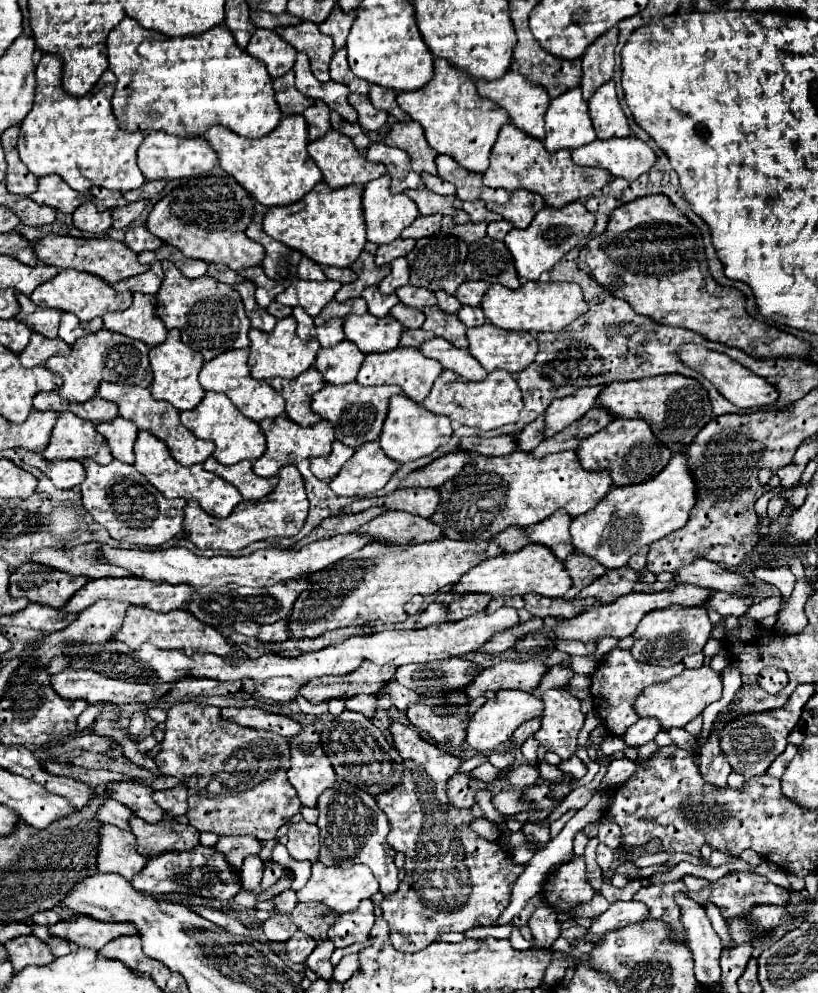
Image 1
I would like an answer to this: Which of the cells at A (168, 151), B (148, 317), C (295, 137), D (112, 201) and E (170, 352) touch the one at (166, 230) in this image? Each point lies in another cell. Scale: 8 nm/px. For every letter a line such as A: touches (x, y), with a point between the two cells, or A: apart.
A: touches (196, 176)
B: apart
C: touches (241, 185)
D: apart
E: apart

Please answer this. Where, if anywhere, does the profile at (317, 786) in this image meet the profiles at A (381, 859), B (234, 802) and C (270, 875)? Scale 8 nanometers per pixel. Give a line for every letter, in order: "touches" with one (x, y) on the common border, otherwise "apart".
A: touches (325, 791)
B: touches (289, 779)
C: apart

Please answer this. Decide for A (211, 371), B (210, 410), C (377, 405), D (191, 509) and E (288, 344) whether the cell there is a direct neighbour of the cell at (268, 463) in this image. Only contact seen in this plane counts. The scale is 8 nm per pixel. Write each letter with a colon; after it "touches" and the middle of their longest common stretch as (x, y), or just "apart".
A: touches (271, 417)
B: touches (265, 442)
C: touches (328, 421)
D: touches (282, 467)
E: apart

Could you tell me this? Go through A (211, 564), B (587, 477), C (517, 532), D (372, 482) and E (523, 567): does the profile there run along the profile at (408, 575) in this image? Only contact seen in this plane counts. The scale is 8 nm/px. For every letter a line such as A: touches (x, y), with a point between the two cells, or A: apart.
A: touches (341, 559)
B: touches (467, 539)
C: touches (498, 545)
D: apart
E: touches (477, 565)

